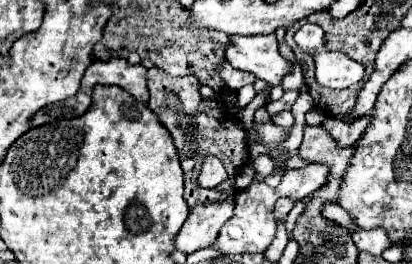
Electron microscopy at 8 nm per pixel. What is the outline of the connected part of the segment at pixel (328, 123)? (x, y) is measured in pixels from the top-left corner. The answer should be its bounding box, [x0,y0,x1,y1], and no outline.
[323,116,371,148]

